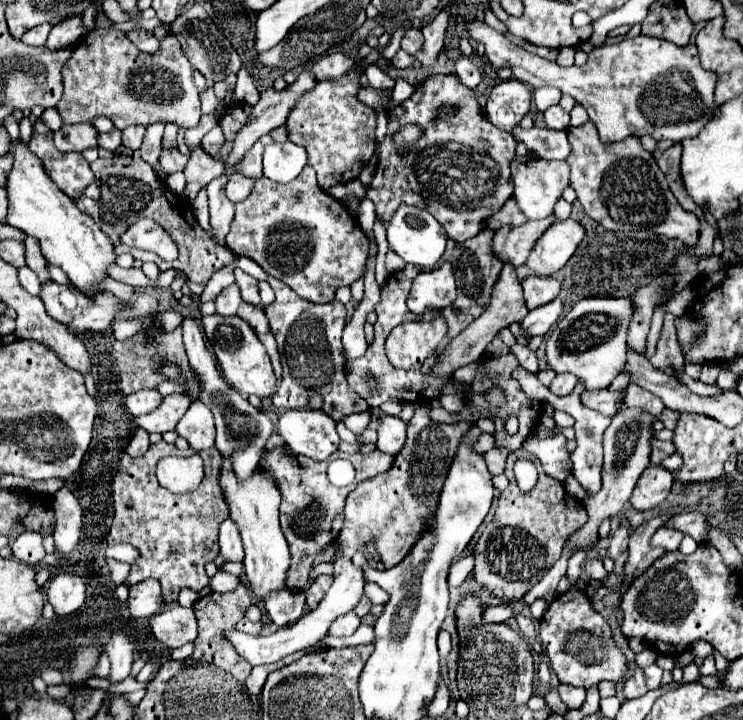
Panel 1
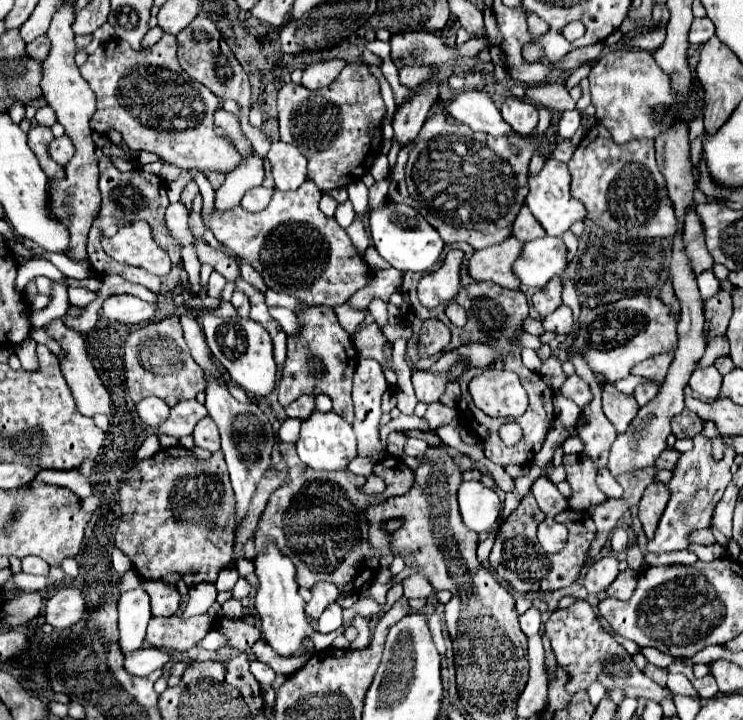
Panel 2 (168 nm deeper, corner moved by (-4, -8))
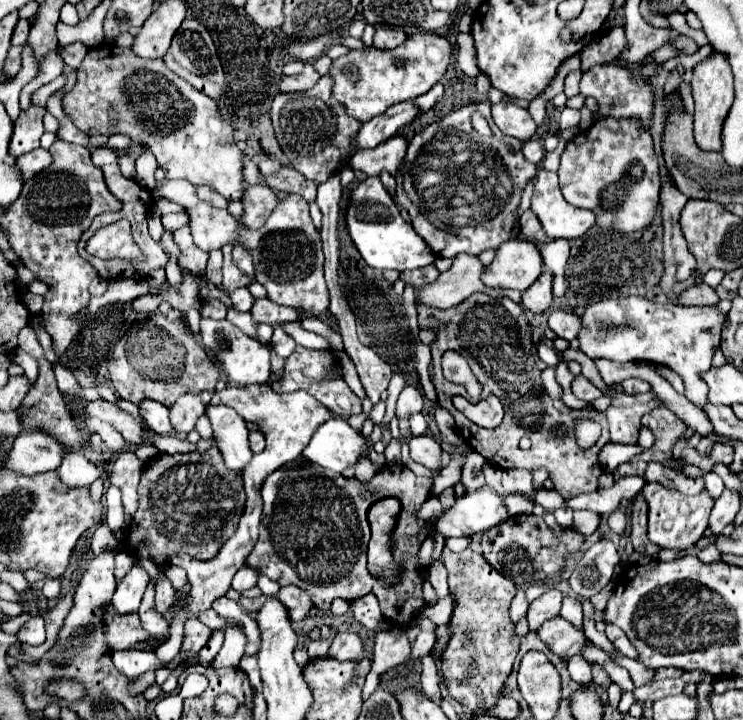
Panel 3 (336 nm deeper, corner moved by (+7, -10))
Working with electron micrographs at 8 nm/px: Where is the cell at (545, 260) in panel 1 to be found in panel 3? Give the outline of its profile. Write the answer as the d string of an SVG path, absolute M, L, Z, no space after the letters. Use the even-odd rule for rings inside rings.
M520 239L504 241L496 259L484 269L482 281L488 287L506 287L526 291L542 273L544 259L536 245Z

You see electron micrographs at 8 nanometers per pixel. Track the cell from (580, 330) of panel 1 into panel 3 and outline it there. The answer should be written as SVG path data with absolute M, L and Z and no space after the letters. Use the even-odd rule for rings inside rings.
M620 297L602 299L586 307L582 329L578 333L578 349L590 359L608 361L648 361L670 367L678 373L686 387L686 397L698 409L708 403L708 385L702 381L702 373L712 365L714 347L720 343L720 329L724 317L716 307L682 307L674 303L656 303L646 297Z

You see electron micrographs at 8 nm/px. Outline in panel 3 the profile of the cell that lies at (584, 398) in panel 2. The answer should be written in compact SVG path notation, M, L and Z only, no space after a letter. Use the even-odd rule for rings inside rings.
M578 375L578 377L572 381L572 393L574 393L578 399L586 401L586 403L590 403L590 401L594 401L594 399L598 399L598 397L602 395L602 391L596 389L596 387L594 387L588 379L584 379L582 375Z

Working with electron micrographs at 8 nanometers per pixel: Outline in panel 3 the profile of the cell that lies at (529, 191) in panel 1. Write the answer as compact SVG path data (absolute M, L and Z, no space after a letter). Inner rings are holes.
M540 169L536 175L530 209L534 215L538 215L542 229L550 239L576 239L584 235L596 221L592 211L572 207L566 199L562 199L558 175L546 169Z

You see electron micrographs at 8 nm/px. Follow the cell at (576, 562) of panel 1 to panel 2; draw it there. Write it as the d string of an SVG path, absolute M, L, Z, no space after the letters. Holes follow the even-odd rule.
M577 599L575 605L567 609L557 609L551 613L549 621L545 623L545 631L551 639L553 653L557 657L557 663L571 673L571 681L565 685L569 693L577 693L579 689L587 689L593 681L601 681L605 689L625 689L627 697L643 697L647 701L661 703L663 699L673 699L675 695L667 689L651 681L647 675L643 675L637 665L633 663L631 655L613 639L613 633L603 629L599 623L595 611L591 605L583 599Z

